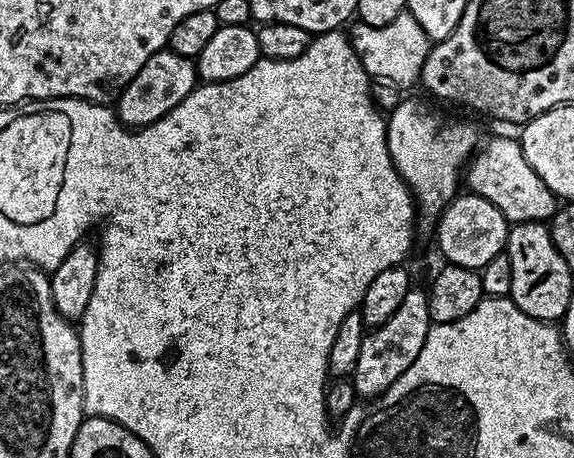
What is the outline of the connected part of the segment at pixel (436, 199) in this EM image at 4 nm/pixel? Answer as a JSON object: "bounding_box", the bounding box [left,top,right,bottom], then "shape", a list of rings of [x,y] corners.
{"bounding_box":[385,98,478,227],"shape":[[[405,98],[390,114],[385,128],[387,148],[395,168],[413,194],[419,222],[432,227],[457,197],[463,171],[478,149],[477,130],[469,122],[452,122],[417,98]]]}

